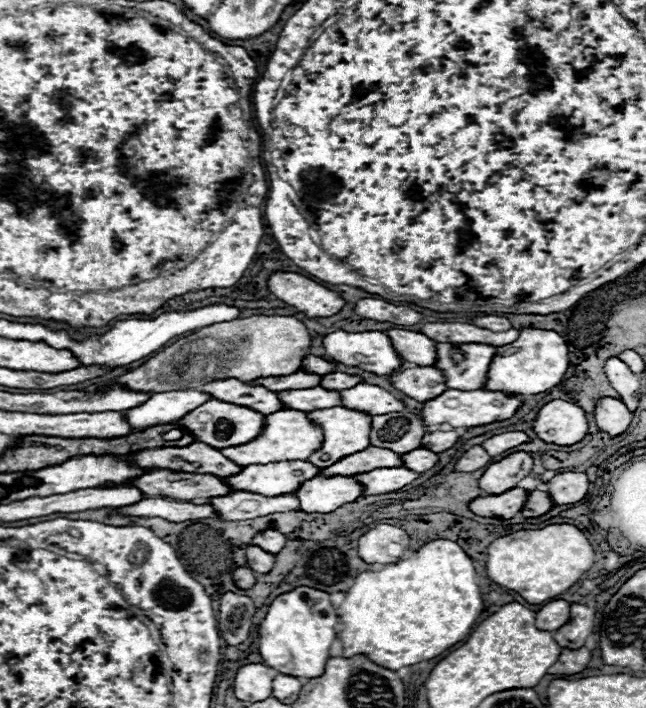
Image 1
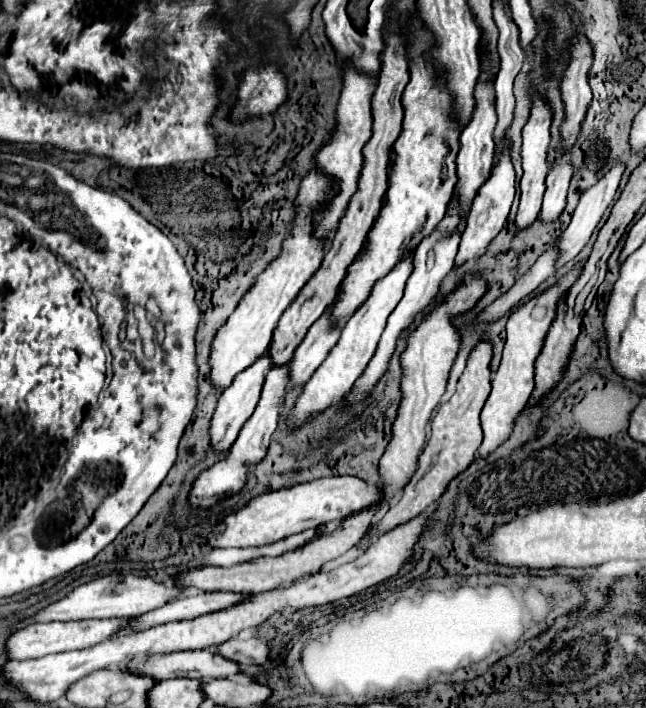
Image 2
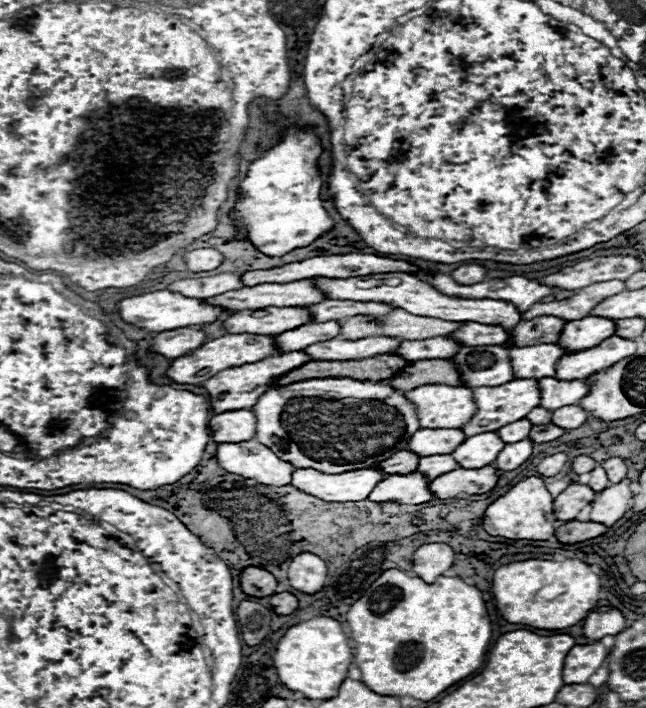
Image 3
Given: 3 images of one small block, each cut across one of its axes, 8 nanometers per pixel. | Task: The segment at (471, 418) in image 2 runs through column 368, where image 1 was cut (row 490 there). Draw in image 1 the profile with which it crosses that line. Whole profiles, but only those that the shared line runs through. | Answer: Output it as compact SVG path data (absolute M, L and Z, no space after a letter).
M532 490L532 492L528 494L528 498L526 498L526 504L524 504L524 508L520 510L520 514L522 514L524 518L536 518L536 516L546 514L552 506L554 506L554 504L552 504L552 500L550 500L550 496L548 496L546 492Z

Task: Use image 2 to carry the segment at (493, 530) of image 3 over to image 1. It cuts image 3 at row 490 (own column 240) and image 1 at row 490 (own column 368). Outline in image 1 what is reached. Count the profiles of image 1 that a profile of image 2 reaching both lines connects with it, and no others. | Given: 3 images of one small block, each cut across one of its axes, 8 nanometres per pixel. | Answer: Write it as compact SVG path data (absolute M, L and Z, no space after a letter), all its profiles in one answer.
M520 450L502 458L500 462L490 464L478 484L486 494L500 494L506 492L508 488L518 486L518 482L532 472L532 466L534 466L532 456Z

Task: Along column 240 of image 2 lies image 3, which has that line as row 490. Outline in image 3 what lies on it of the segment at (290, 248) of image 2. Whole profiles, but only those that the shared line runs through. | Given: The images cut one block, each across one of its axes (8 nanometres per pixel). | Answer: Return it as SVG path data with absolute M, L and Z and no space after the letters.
M302 468L292 474L292 486L324 502L358 502L368 498L372 488L384 478L386 474L376 468L342 474L322 474L312 468Z

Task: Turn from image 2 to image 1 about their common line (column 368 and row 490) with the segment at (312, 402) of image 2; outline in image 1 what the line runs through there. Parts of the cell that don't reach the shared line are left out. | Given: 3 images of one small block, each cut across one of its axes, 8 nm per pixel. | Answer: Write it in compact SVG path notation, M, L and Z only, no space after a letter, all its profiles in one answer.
M316 476L300 484L292 496L300 500L302 512L332 512L362 496L362 488L352 476Z

